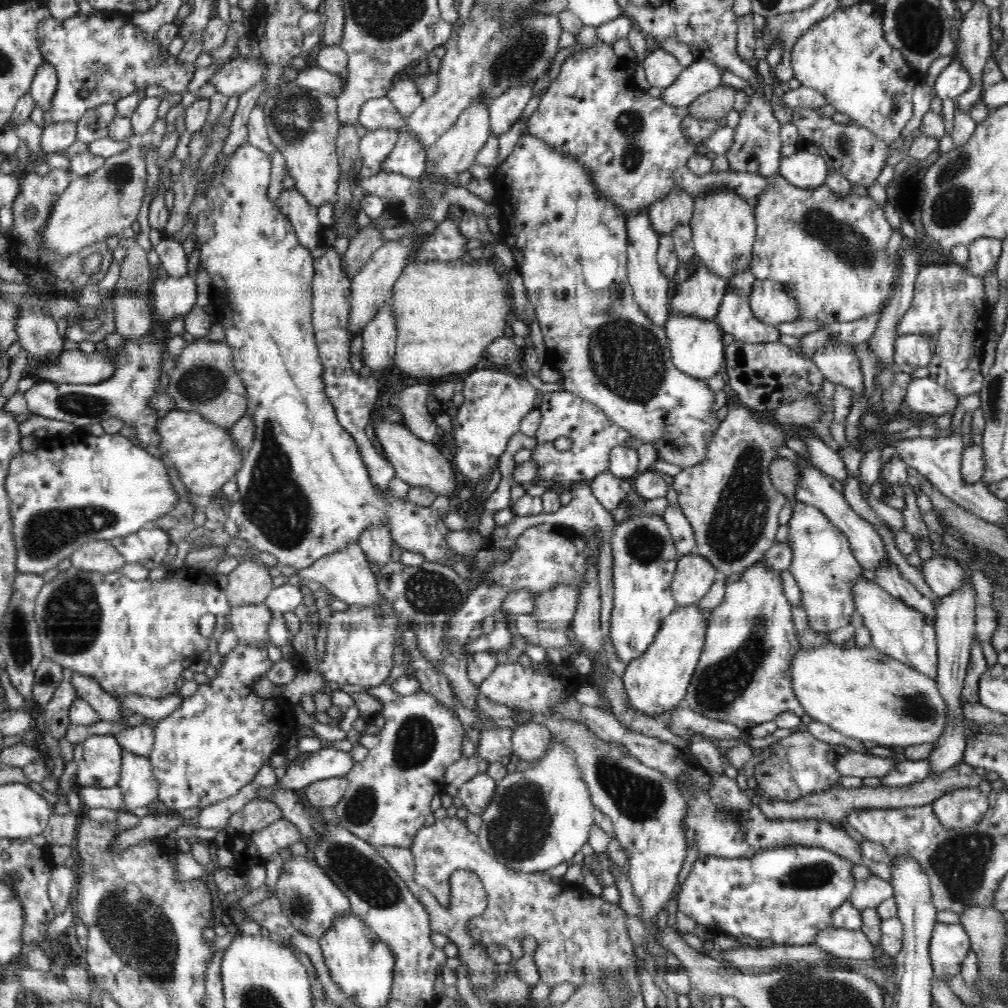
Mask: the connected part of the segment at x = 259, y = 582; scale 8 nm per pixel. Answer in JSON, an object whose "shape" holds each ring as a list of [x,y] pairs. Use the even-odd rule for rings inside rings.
{"shape":[[[242,561],[228,575],[228,585],[224,589],[231,607],[262,604],[273,589],[269,567]]]}

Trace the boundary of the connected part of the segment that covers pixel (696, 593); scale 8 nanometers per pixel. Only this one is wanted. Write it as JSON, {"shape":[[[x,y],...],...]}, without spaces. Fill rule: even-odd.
{"shape":[[[695,553],[682,555],[671,582],[672,596],[676,599],[677,607],[698,603],[718,577],[717,568],[704,556]]]}

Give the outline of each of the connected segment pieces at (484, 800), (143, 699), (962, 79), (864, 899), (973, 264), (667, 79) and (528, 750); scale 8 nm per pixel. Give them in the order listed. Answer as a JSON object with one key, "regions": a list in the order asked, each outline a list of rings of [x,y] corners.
{"regions":[[[[478,773],[459,788],[457,796],[462,799],[466,810],[481,815],[493,797],[495,786],[496,781],[487,773]]],[[[178,693],[165,696],[161,699],[153,699],[147,696],[126,695],[119,701],[122,710],[132,710],[132,712],[142,714],[146,719],[157,722],[166,718],[175,710],[178,710],[183,697]]],[[[954,58],[938,75],[935,86],[935,94],[938,98],[955,99],[971,87],[970,73],[962,66],[961,60]]],[[[870,875],[857,881],[851,894],[850,902],[861,911],[865,908],[877,907],[883,900],[894,896],[890,882],[876,875]]],[[[992,237],[974,239],[969,249],[968,271],[984,281],[992,272],[996,274],[997,263],[1002,252],[1002,240]]],[[[662,48],[646,54],[643,68],[651,86],[658,86],[661,89],[669,87],[684,69],[674,55]]],[[[524,722],[512,730],[512,751],[520,759],[540,761],[548,746],[551,744],[553,734],[543,724]]]]}

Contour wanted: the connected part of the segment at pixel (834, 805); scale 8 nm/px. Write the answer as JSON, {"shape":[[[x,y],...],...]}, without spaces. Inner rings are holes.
{"shape":[[[961,761],[952,768],[943,770],[937,775],[928,775],[924,780],[909,784],[905,787],[886,787],[886,785],[870,787],[863,784],[860,787],[848,789],[834,785],[819,793],[810,793],[809,795],[792,798],[791,800],[774,798],[773,800],[760,803],[759,807],[764,813],[764,816],[770,820],[808,819],[825,820],[831,823],[846,818],[850,812],[858,812],[858,810],[866,810],[866,808],[920,807],[933,803],[940,796],[944,796],[954,790],[976,788],[984,779],[979,771],[978,767]]]}

